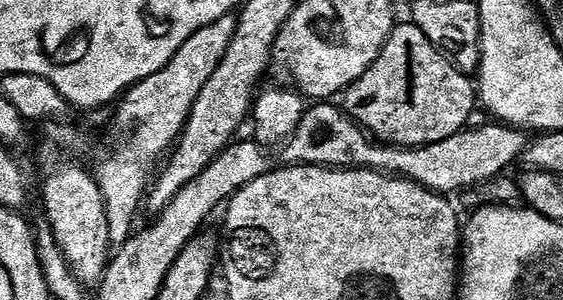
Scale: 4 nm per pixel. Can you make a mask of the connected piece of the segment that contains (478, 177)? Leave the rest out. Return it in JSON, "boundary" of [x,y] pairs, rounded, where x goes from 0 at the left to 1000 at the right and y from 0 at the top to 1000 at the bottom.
{"boundary":[[[567,337],[540,367],[528,430],[508,477],[501,480],[503,543],[540,557],[613,557],[679,570],[730,597],[766,637],[803,643],[828,640],[853,610],[870,610],[888,593],[899,557],[927,533],[940,487],[938,440],[904,423],[885,403],[867,407],[863,423],[838,423],[813,437],[790,470],[776,470],[753,490],[696,490],[671,463],[632,410],[607,353],[593,357],[588,337]]]}

